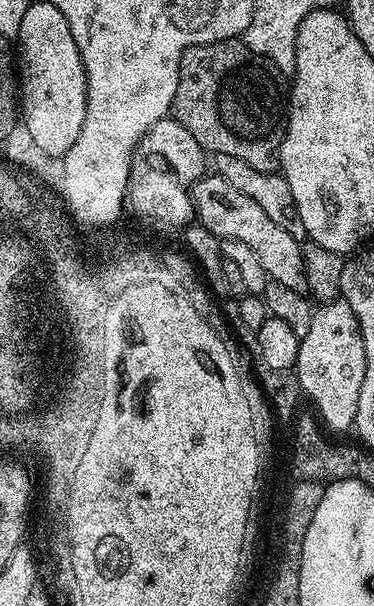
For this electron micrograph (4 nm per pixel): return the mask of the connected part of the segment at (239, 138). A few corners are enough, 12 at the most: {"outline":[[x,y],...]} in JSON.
{"outline":[[243,39],[182,54],[174,118],[275,172],[290,80]]}

